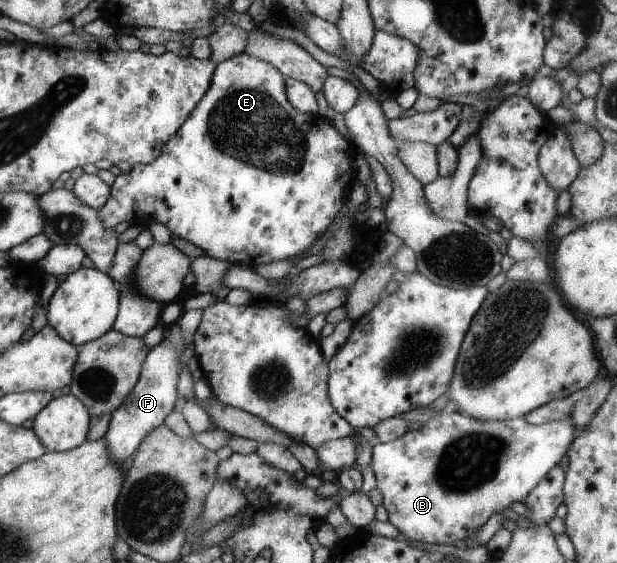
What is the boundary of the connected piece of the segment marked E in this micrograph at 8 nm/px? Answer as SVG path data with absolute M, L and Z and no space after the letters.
M240 52L224 61L215 64L209 86L198 103L192 108L184 123L170 136L162 146L160 155L147 164L134 164L127 173L119 174L114 178L113 185L109 186L109 196L102 207L99 207L97 216L103 224L113 229L117 223L126 221L128 224L140 225L148 228L150 222L162 223L170 235L179 237L199 247L204 255L234 264L253 268L258 264L267 264L273 261L294 260L299 254L312 245L312 242L333 223L336 213L344 205L344 196L348 186L356 180L351 168L351 162L356 156L355 149L348 141L339 135L325 119L301 114L296 111L287 100L285 94L284 77L269 63L250 57Z

